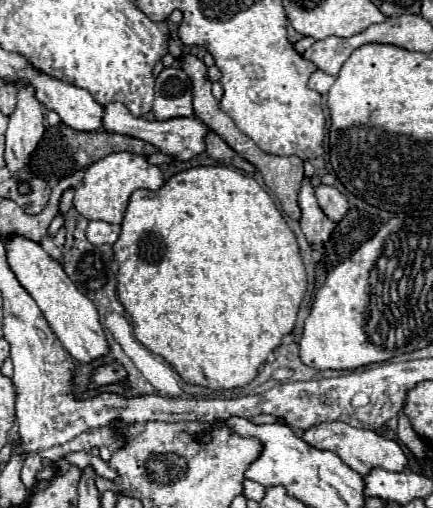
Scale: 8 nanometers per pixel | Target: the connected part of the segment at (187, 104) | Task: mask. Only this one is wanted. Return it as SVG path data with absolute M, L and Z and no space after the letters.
M168 67L156 77L152 113L158 121L174 117L194 117L192 81L180 67Z

